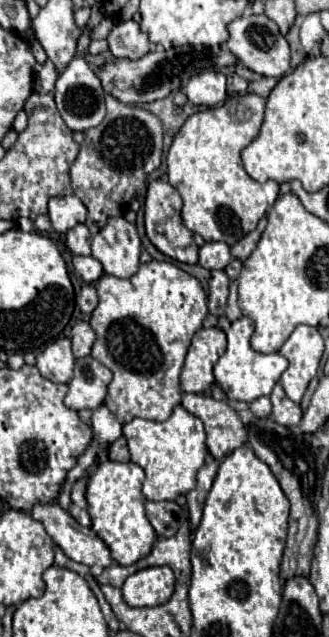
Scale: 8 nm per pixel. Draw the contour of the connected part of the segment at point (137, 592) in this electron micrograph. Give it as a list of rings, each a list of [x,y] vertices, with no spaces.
[[[147,567],[129,575],[121,587],[129,607],[155,607],[165,603],[175,589],[175,575],[169,567]]]

